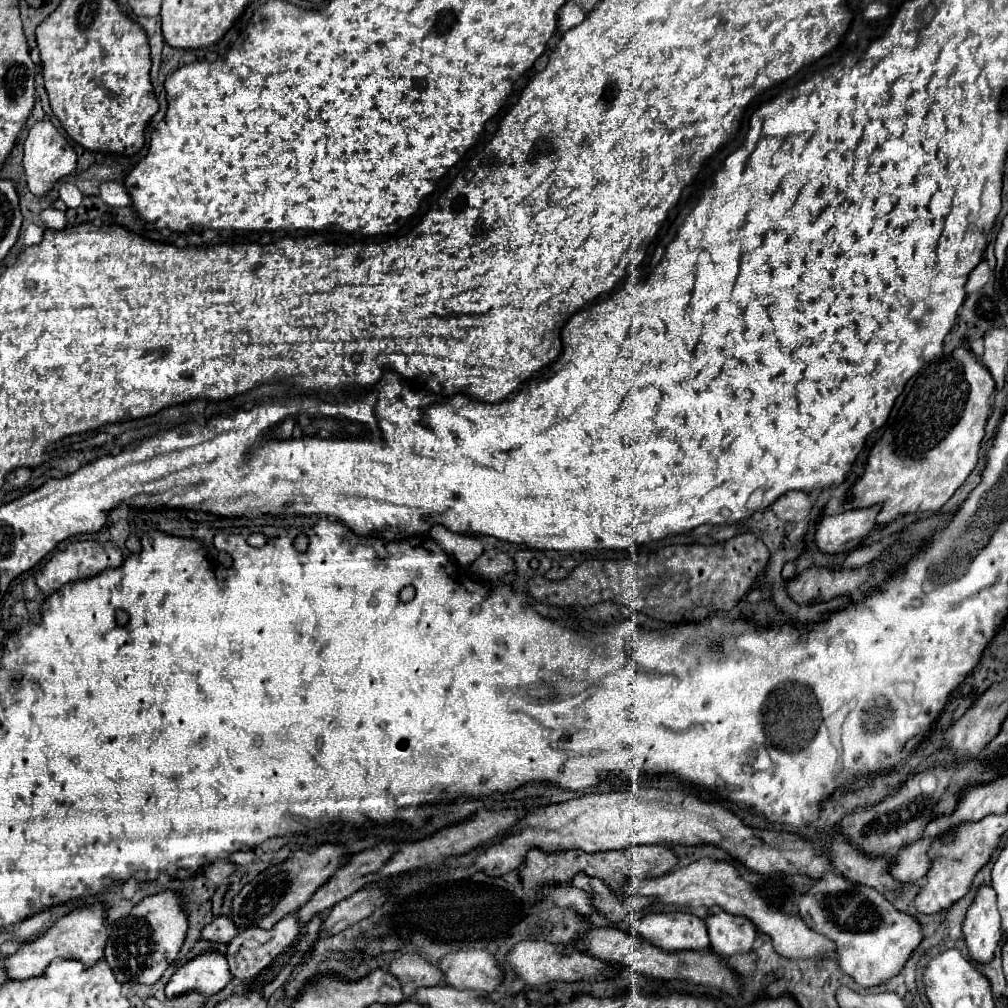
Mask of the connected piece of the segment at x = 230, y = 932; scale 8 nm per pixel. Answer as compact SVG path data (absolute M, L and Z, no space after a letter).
M218 916L202 928L202 940L218 944L228 944L230 938L234 938L234 934L238 934L238 928L234 926L234 922L230 922L228 916Z

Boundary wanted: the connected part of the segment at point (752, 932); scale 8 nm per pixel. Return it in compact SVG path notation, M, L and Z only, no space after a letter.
M712 908L706 924L712 950L722 956L734 956L738 952L752 950L752 944L758 936L752 920L748 920L746 916L730 914L722 908Z

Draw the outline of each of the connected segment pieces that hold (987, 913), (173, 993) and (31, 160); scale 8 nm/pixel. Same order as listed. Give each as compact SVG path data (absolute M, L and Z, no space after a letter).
M982 886L978 890L976 900L966 912L962 932L972 960L990 962L994 958L996 946L1002 938L1002 928L992 886Z
M218 952L200 954L182 968L178 968L166 984L166 998L176 998L188 992L204 996L218 994L232 980L226 956Z
M42 120L42 122L36 122L28 132L28 138L24 142L22 164L24 164L26 182L28 182L30 192L34 196L46 196L60 178L64 178L76 170L76 152L66 142L66 138L54 128L54 124L50 120Z

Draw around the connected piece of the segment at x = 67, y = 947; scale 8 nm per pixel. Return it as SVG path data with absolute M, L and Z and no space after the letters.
M100 904L96 906L86 906L86 908L76 908L64 918L56 920L42 936L38 936L34 942L22 944L12 956L4 960L4 970L8 980L26 980L44 974L48 964L54 958L70 958L82 962L86 968L94 966L98 960L104 956L104 946L106 946L106 918L104 918L104 908Z

